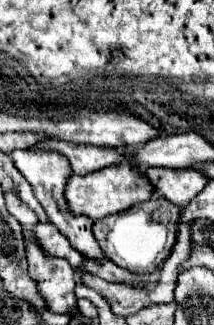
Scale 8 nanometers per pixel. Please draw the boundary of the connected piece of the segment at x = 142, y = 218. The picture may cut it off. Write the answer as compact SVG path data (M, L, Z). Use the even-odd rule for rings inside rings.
M155 196L147 202L131 206L125 212L117 212L117 214L97 220L93 224L93 234L101 250L111 262L135 274L151 274L169 256L171 246L175 244L179 212L181 210L175 204L167 202L165 198Z

